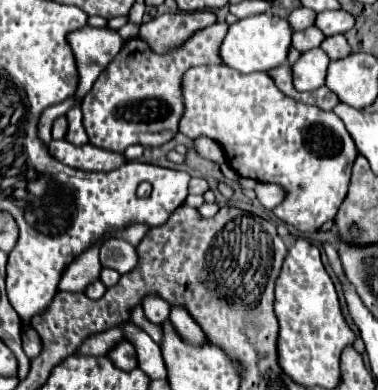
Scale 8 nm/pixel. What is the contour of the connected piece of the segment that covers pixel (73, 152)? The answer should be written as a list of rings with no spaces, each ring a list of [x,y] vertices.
[[[52,140],[50,152],[64,164],[90,170],[90,172],[110,172],[120,168],[128,158],[124,154],[112,154],[112,150],[98,150],[98,146],[74,146],[66,140]]]

